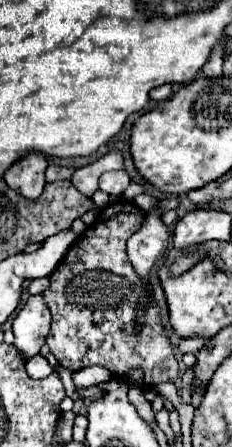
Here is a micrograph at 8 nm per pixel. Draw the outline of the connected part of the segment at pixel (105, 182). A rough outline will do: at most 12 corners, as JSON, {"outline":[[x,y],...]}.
{"outline":[[126,170],[106,172],[100,190],[120,196],[130,184]]}

